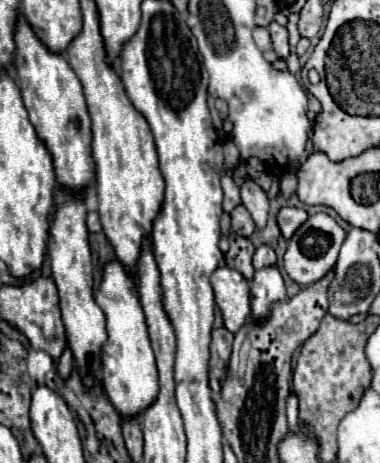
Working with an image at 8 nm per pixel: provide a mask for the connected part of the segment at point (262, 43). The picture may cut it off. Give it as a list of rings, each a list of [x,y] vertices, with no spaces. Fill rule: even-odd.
[[[254,27],[254,41],[256,41],[258,49],[262,51],[262,55],[264,55],[270,63],[278,59],[278,57],[276,57],[276,53],[274,53],[274,49],[272,49],[270,33],[268,33],[268,29],[266,29],[266,27]]]

